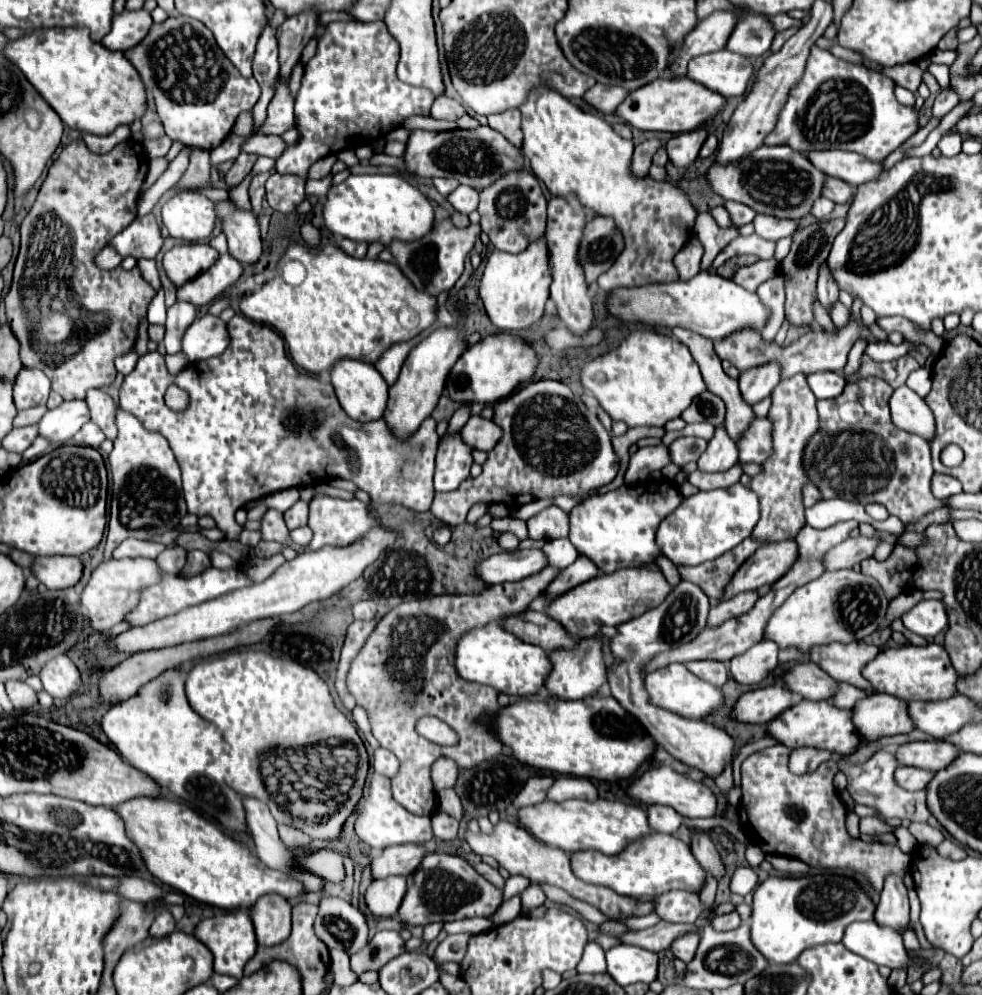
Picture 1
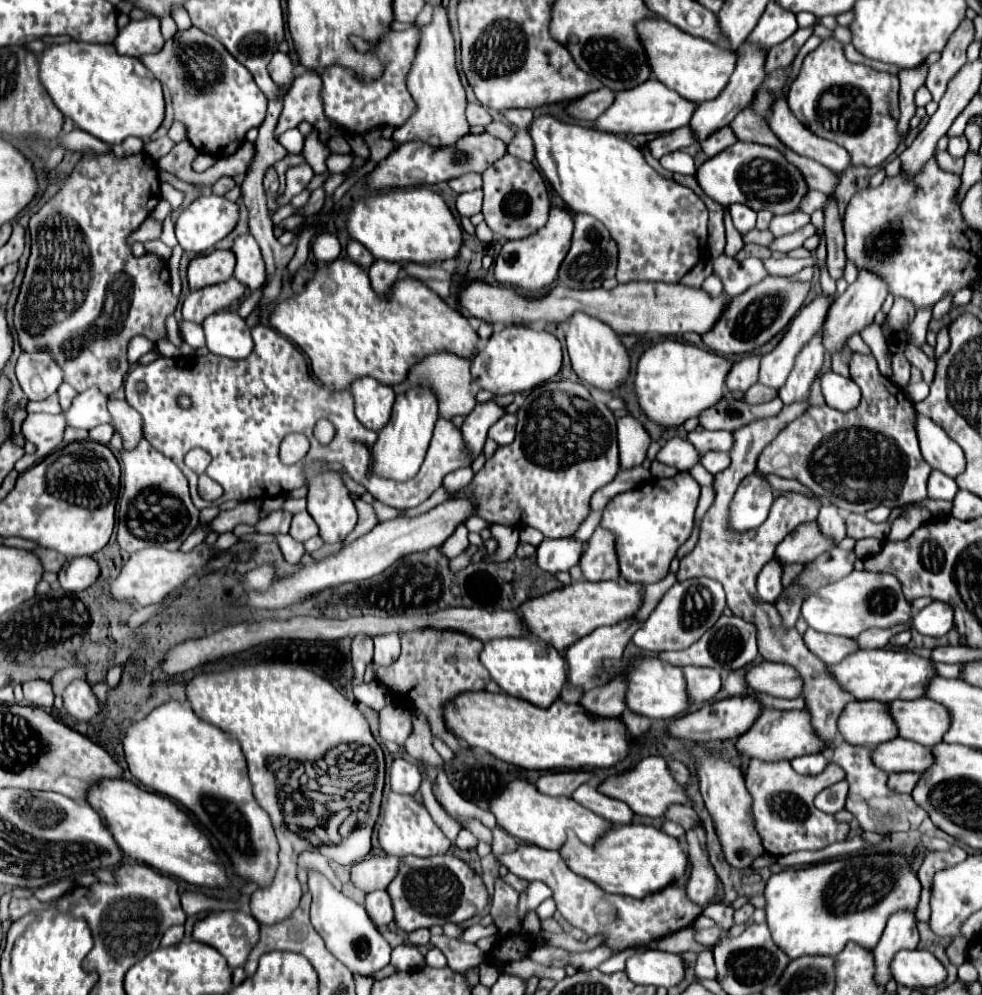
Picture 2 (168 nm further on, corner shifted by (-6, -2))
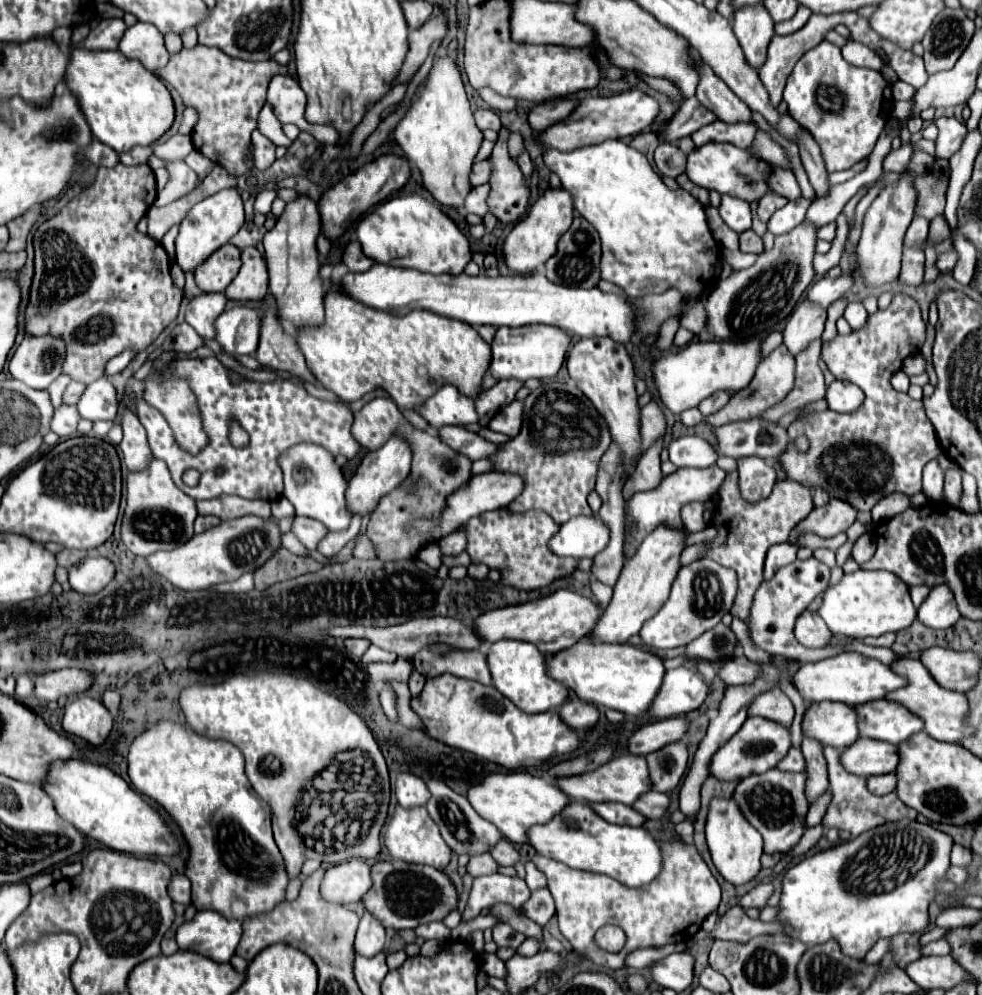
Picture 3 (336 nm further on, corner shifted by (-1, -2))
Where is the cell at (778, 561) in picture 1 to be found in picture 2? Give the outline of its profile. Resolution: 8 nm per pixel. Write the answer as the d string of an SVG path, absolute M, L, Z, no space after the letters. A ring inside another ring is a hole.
M804 523L804 527L796 527L778 547L774 553L774 559L780 565L792 565L792 563L808 563L814 561L818 555L822 555L826 549L830 549L832 543L818 531L816 523Z

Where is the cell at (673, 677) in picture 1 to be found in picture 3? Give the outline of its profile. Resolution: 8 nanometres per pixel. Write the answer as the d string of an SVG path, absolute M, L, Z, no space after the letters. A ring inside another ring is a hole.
M591 633L569 649L547 659L547 675L573 689L585 703L617 709L625 715L645 715L663 681L663 661L631 643L601 643Z

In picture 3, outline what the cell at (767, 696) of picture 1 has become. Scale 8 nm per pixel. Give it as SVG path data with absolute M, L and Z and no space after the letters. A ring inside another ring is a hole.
M679 717L659 719L655 723L641 727L639 731L635 731L635 735L627 743L627 751L631 755L647 755L667 743L673 743L673 741L685 737L685 731L687 731L685 719L679 719Z

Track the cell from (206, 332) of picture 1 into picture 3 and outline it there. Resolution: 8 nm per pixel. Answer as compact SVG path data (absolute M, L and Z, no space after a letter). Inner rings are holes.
M237 305L233 309L223 311L215 323L217 341L229 353L253 355L259 343L263 313L263 307L251 309L245 305Z

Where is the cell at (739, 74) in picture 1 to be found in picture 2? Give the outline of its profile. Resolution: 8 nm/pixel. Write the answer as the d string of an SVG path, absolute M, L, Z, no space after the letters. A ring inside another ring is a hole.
M644 21L638 23L640 39L644 39L648 61L652 63L652 77L660 79L664 85L678 91L684 99L692 99L696 103L716 99L720 91L728 85L730 75L736 67L736 53L722 49L706 39L694 37L690 33L680 31L676 25L668 21Z

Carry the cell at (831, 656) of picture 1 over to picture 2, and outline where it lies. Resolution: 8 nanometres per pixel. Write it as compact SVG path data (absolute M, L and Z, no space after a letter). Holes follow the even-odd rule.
M808 629L804 633L804 643L826 665L838 665L844 657L848 657L860 649L854 639L824 635L824 633L816 633L812 629Z

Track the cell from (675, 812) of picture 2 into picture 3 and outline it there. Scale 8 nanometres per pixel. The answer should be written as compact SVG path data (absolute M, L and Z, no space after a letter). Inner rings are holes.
M647 791L639 795L639 799L633 803L633 809L643 813L647 819L661 819L667 813L669 797L659 791Z

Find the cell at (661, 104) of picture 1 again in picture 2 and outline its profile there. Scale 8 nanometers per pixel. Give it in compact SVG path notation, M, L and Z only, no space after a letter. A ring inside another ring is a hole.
M648 79L648 83L642 83L640 87L616 93L612 107L608 107L608 111L604 111L600 119L596 119L596 127L602 131L610 131L610 133L632 133L632 135L670 133L674 129L688 127L696 107L698 103L680 97L676 91L672 91L658 79Z

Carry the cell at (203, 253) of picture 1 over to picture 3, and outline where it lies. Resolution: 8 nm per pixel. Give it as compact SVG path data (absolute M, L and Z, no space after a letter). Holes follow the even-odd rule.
M227 243L219 247L199 269L195 271L195 281L201 291L225 291L241 269L241 251Z

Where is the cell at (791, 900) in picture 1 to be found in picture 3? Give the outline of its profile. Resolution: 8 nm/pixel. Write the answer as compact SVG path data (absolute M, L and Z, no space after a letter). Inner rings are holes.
M917 819L887 821L871 831L839 843L831 849L819 851L805 857L795 867L791 867L783 877L783 895L779 921L785 925L785 933L807 945L819 945L829 939L837 939L841 951L851 957L865 957L865 953L883 937L893 937L903 931L923 933L929 923L927 907L939 891L951 893L957 889L955 883L945 881L951 867L949 853L953 847L953 837L935 829L929 823L919 823Z

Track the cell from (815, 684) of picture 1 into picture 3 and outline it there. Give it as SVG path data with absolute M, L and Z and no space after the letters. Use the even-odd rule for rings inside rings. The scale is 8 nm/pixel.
M737 651L731 659L727 659L717 669L717 675L727 685L743 685L743 683L751 683L751 679L755 679L755 675L759 675L759 665L749 661L741 651Z

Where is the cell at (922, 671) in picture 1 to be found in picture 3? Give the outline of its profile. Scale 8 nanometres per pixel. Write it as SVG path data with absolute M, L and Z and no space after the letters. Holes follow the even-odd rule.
M841 653L841 655L827 657L827 659L815 661L815 663L803 663L797 669L795 679L791 683L799 691L799 695L803 699L807 699L809 703L839 701L839 703L847 703L847 705L859 705L859 703L883 699L887 693L907 685L903 677L895 675L889 669L889 665L883 665L877 659L867 659L867 657L855 655L855 653Z

